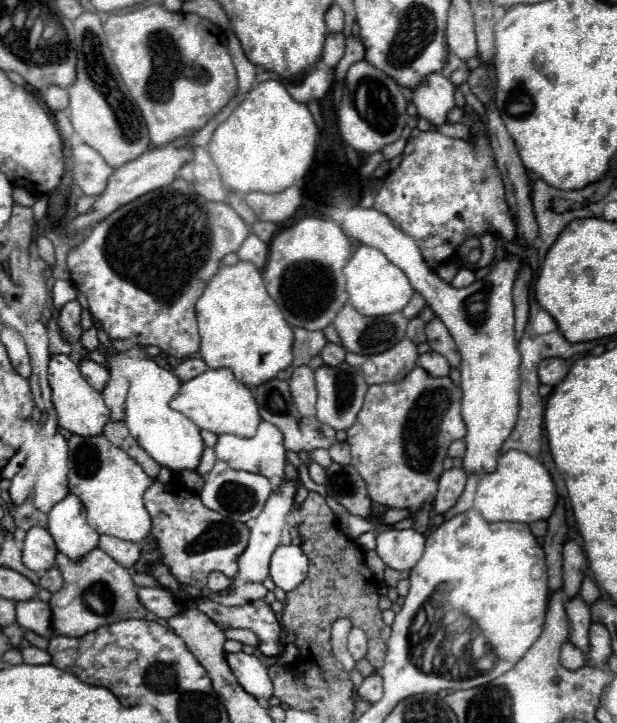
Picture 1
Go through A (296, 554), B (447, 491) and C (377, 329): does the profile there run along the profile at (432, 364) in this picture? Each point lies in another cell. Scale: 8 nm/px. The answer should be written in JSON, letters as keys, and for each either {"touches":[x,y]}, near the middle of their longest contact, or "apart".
{"A":"apart","B":"apart","C":"apart"}

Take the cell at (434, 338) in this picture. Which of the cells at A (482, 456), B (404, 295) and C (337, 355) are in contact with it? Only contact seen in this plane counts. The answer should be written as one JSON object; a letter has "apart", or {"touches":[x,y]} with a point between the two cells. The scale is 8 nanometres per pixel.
{"A":{"touches":[451,338]},"B":"apart","C":"apart"}

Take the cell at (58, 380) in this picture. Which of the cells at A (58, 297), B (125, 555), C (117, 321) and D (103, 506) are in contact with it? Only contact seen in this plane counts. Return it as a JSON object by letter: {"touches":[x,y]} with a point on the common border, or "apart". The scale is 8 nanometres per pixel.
{"A":"apart","B":"apart","C":"apart","D":{"touches":[86,436]}}

